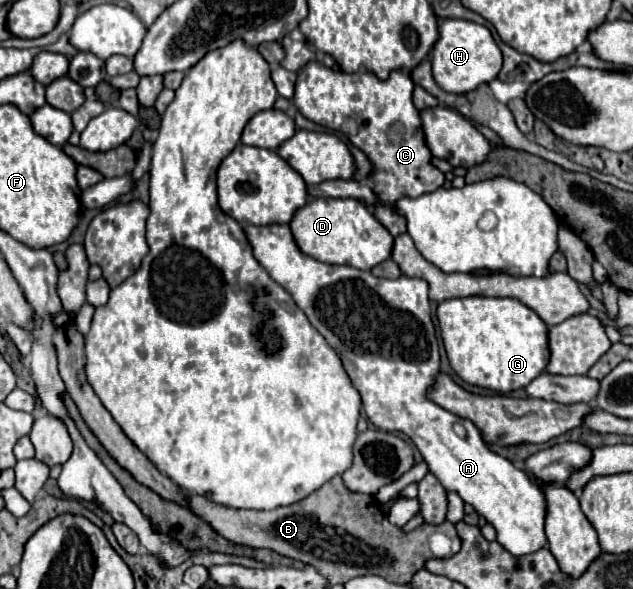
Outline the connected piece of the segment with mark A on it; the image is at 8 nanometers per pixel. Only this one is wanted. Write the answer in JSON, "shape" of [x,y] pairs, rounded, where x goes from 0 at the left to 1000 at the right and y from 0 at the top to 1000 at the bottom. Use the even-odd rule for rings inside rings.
{"shape":[[[389,380],[385,394],[401,421],[404,441],[417,452],[433,479],[439,479],[468,513],[468,520],[487,537],[490,550],[515,574],[515,581],[537,604],[556,652],[566,659],[575,699],[581,713],[610,733],[635,733],[641,737],[657,761],[664,764],[676,798],[692,812],[692,818],[720,835],[736,856],[746,856],[749,866],[765,876],[787,903],[787,920],[815,944],[828,944],[863,927],[859,907],[859,835],[850,822],[844,822],[825,795],[809,788],[806,781],[787,774],[765,750],[758,730],[736,710],[727,710],[689,683],[676,676],[676,662],[686,655],[689,638],[695,632],[695,598],[689,560],[679,537],[676,513],[676,479],[667,472],[632,469],[626,475],[594,472],[585,462],[556,455],[556,452],[524,452],[483,435],[471,414],[464,418],[464,401],[455,380],[430,380],[430,384],[398,384]]]}

